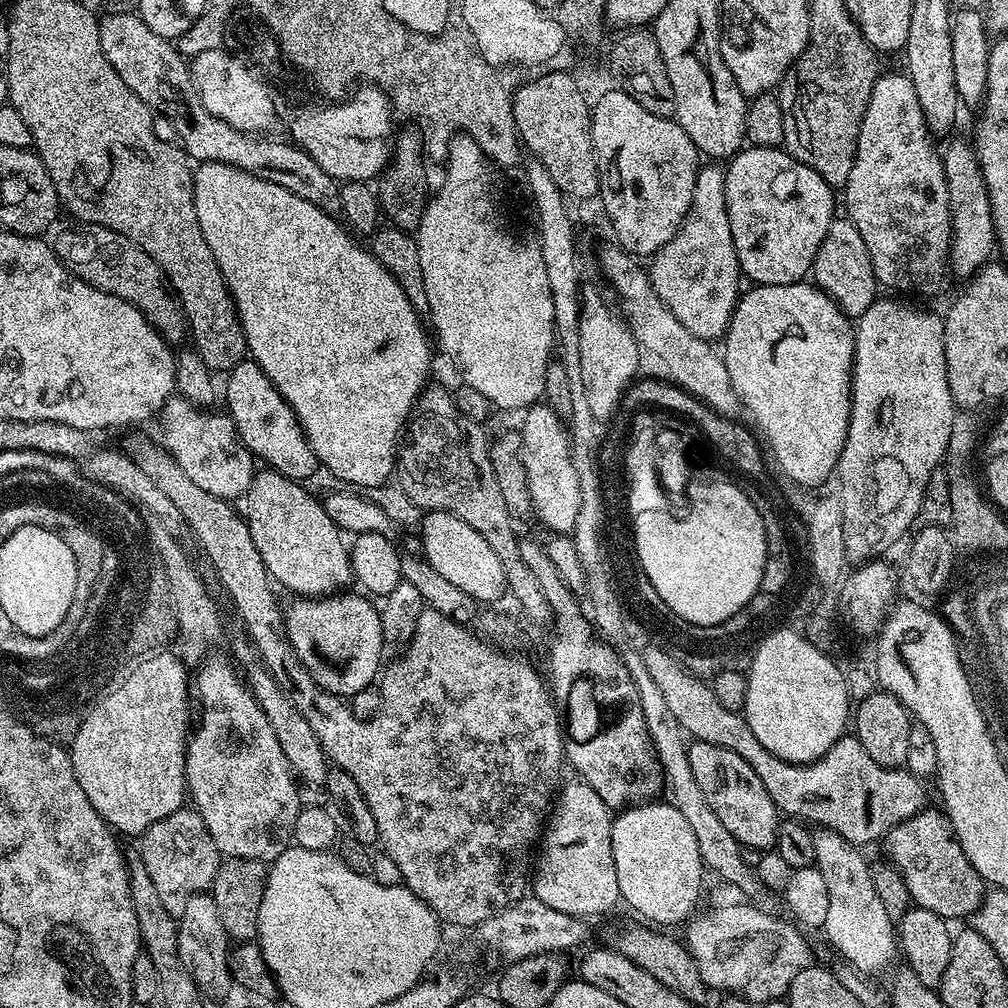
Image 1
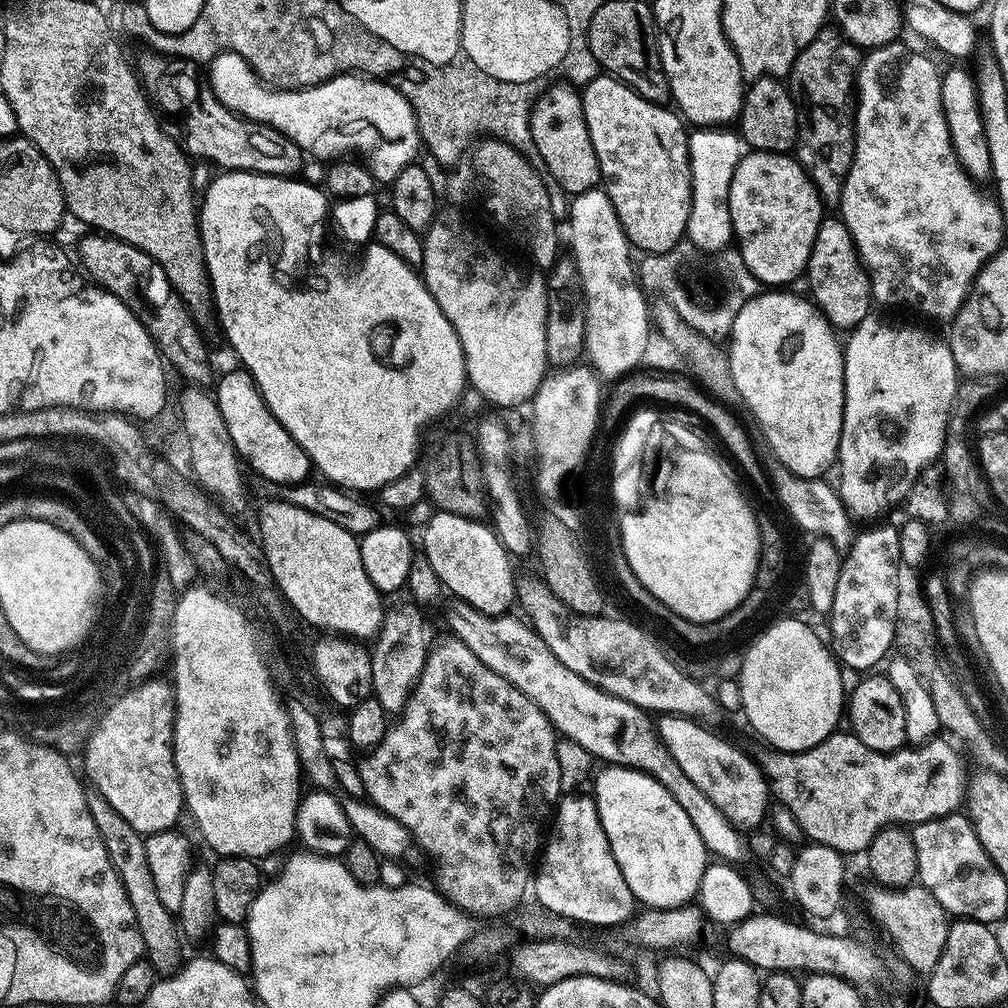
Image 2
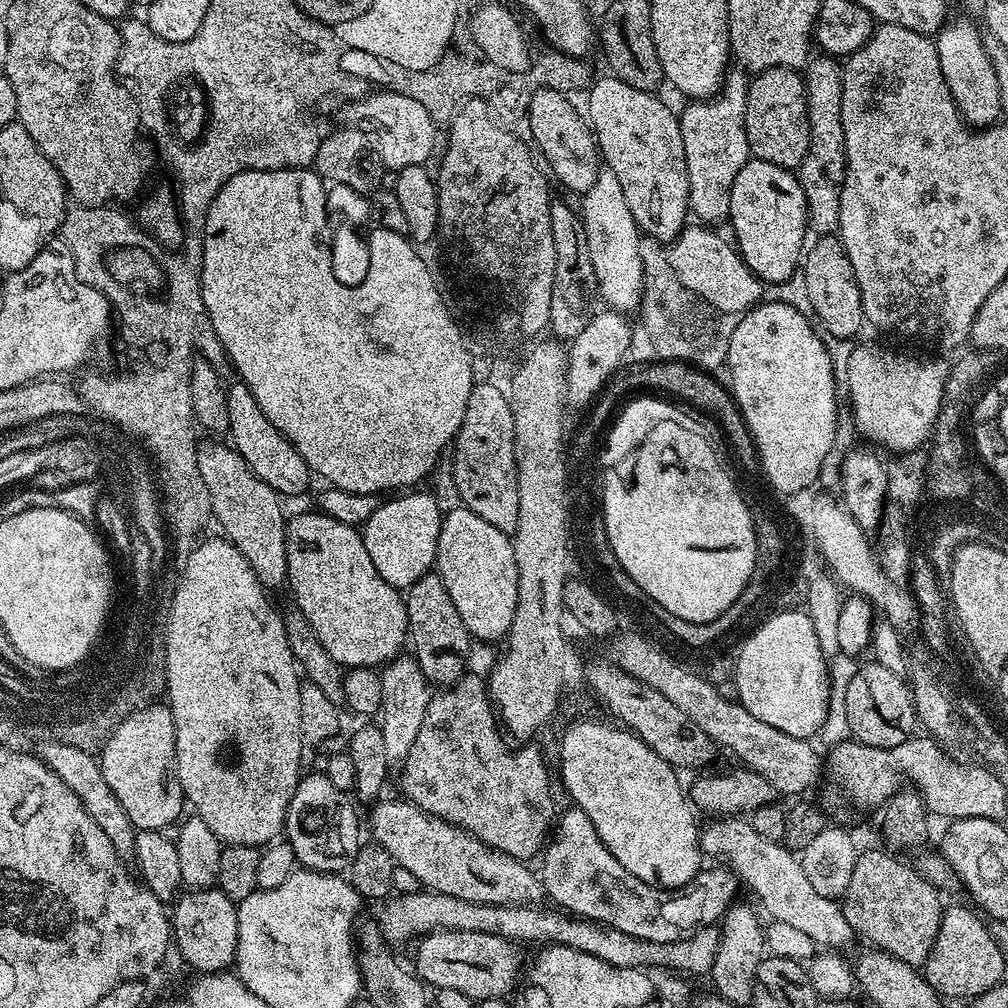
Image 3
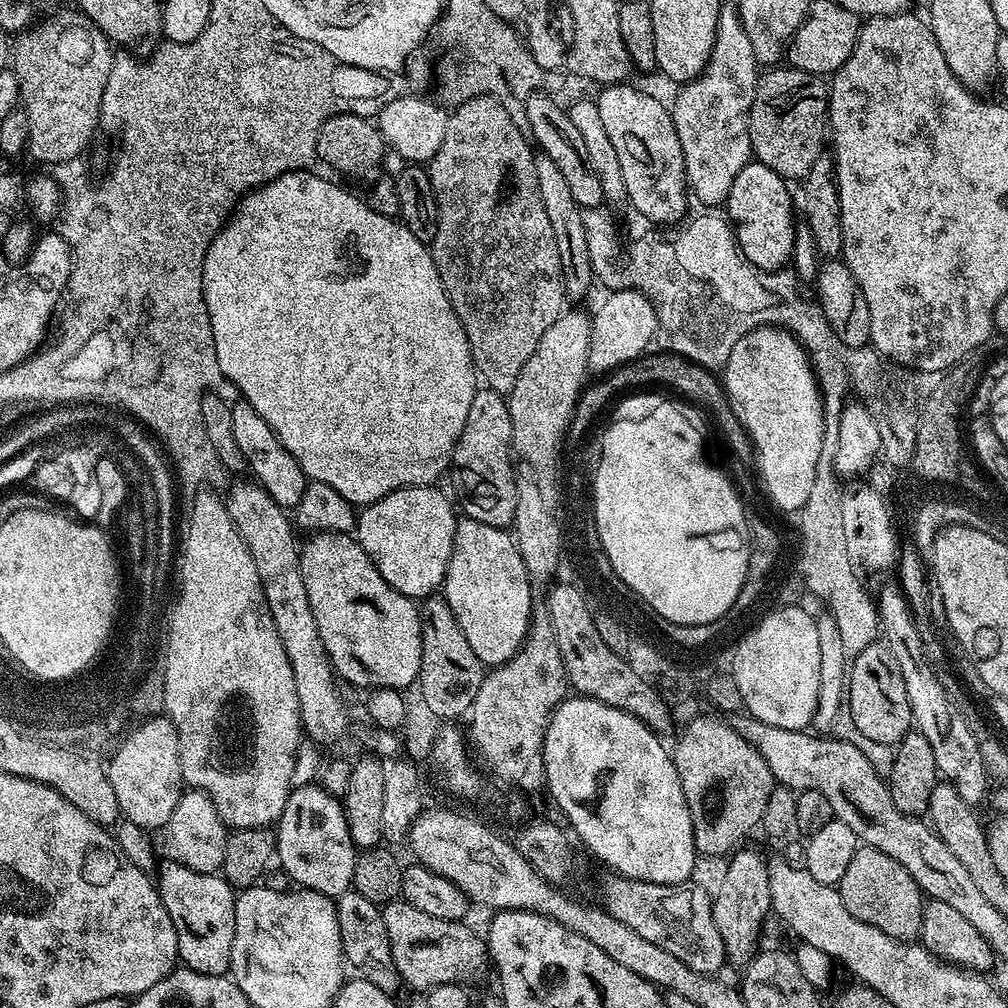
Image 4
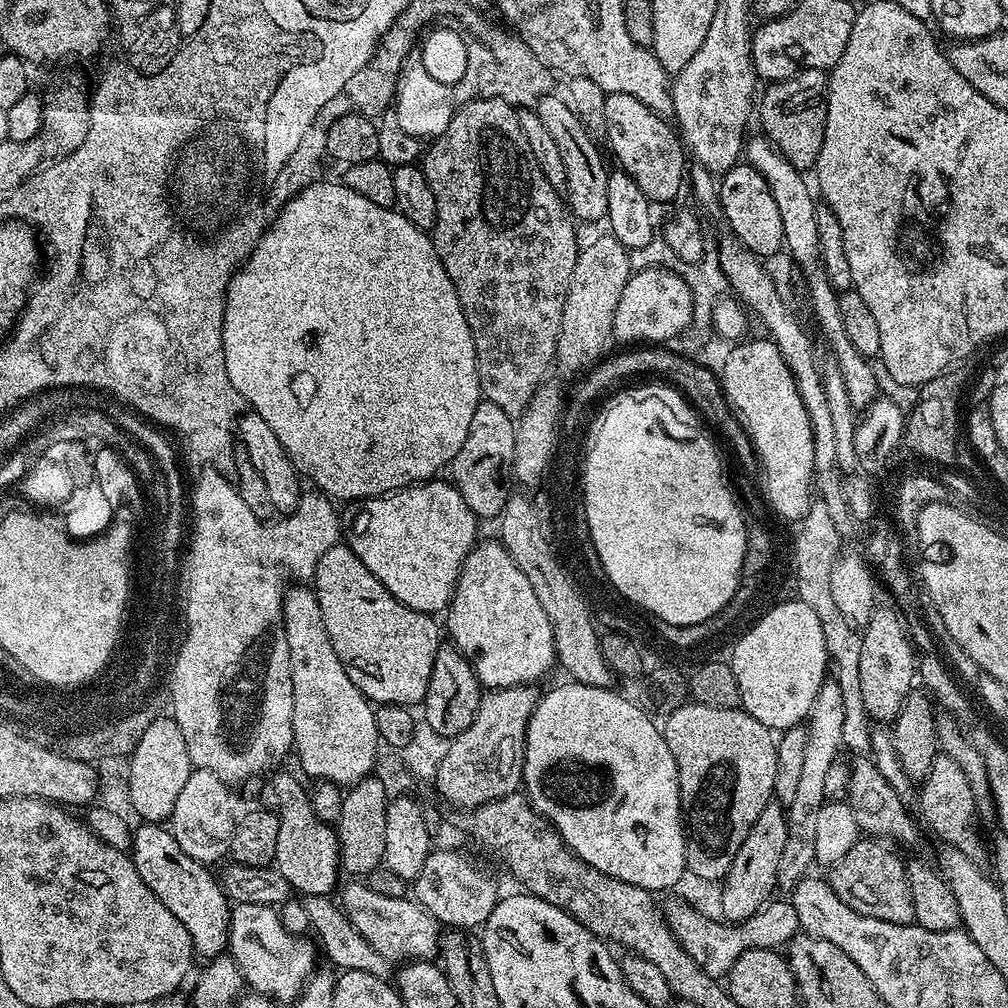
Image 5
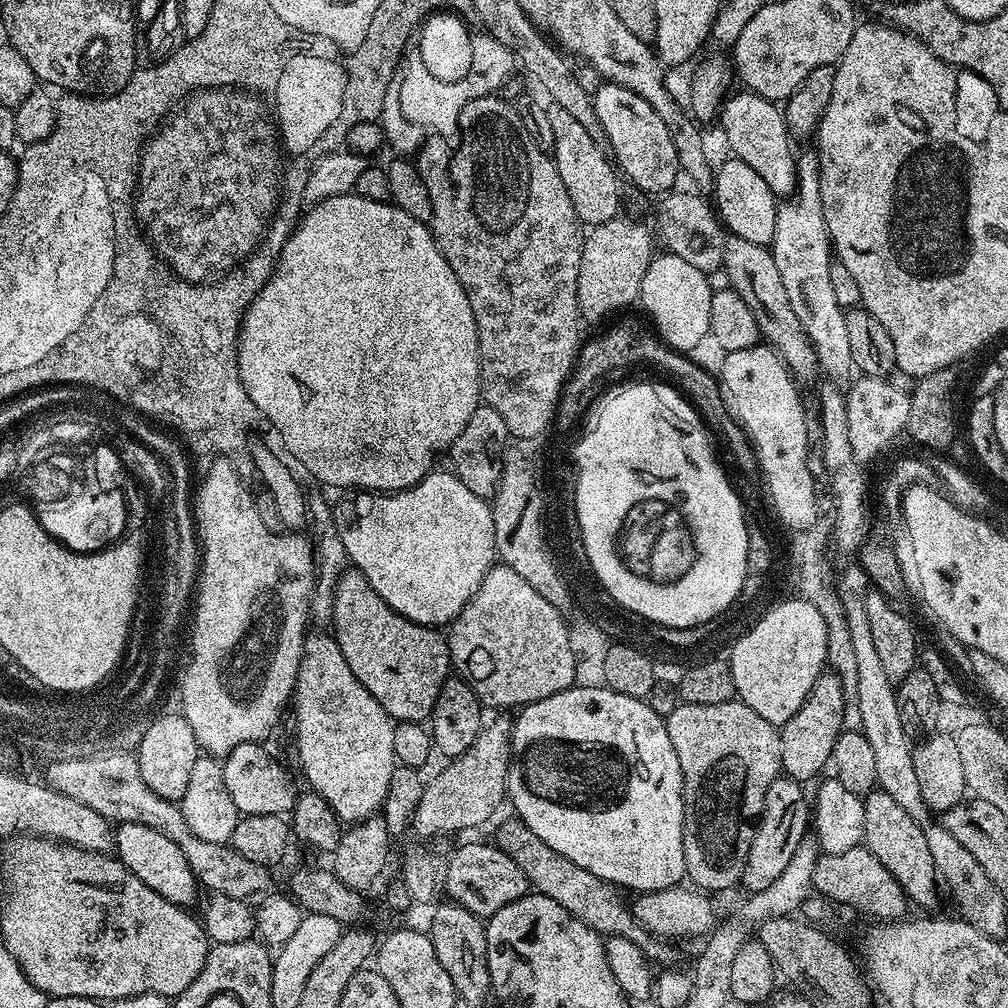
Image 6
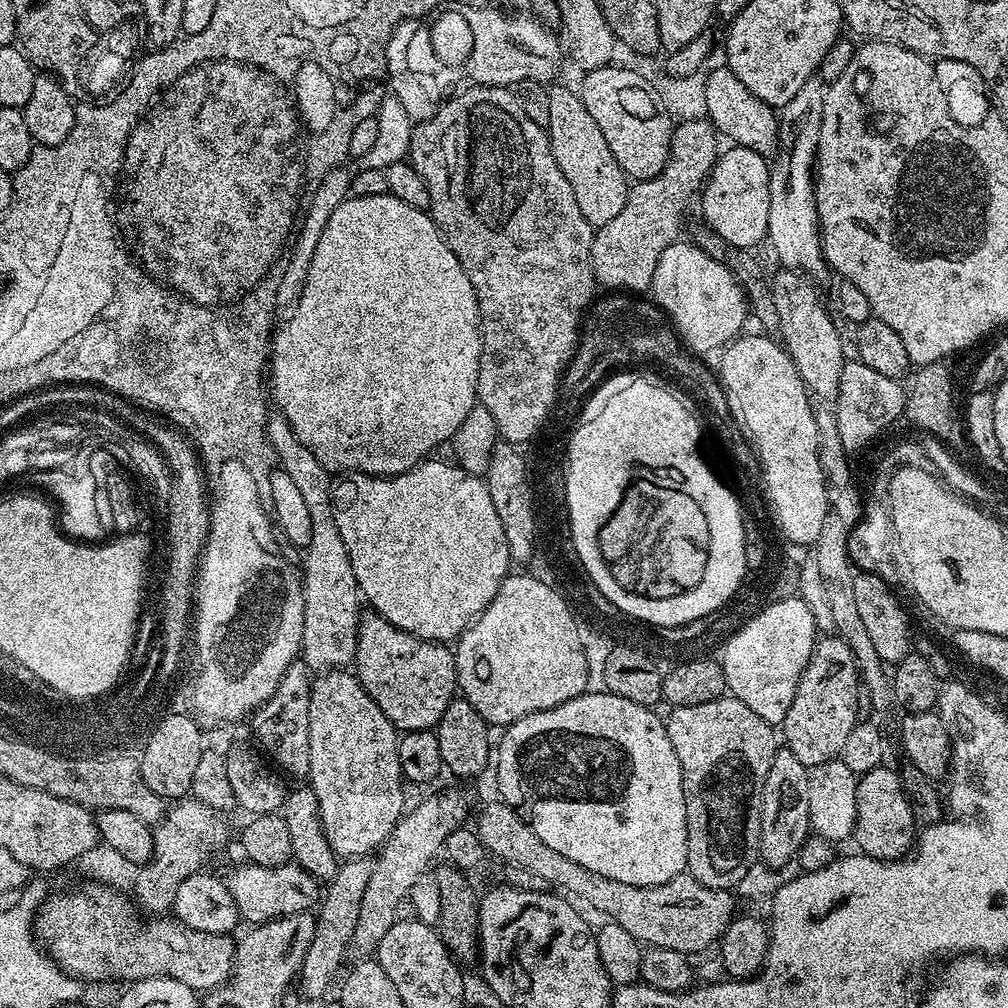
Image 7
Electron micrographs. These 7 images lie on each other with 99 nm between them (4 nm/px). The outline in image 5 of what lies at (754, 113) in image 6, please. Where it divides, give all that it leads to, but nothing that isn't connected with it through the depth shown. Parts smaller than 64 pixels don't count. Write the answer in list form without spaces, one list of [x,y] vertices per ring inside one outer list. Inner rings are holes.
[[[755,134],[756,136],[752,136],[752,135],[749,135],[747,137],[747,140],[746,140],[746,143],[745,143],[745,146],[744,146],[744,150],[743,150],[743,153],[742,153],[742,156],[743,156],[743,159],[747,162],[748,165],[750,165],[750,167],[752,167],[754,170],[758,170],[758,174],[762,174],[762,178],[764,179],[764,181],[766,182],[766,186],[770,186],[770,194],[774,194],[774,203],[776,203],[776,205],[778,205],[778,214],[782,214],[782,234],[784,235],[784,243],[786,245],[786,251],[789,253],[789,255],[792,256],[792,260],[795,264],[795,267],[797,269],[799,269],[799,271],[801,272],[804,271],[804,280],[806,283],[808,283],[808,300],[810,303],[812,303],[812,312],[814,315],[816,315],[816,322],[817,324],[820,326],[820,330],[821,332],[824,334],[825,338],[828,339],[828,344],[830,347],[832,347],[832,352],[834,355],[836,356],[833,356],[834,357],[834,363],[836,363],[836,365],[838,365],[838,367],[840,368],[840,373],[842,374],[842,378],[844,379],[844,381],[846,382],[846,394],[850,394],[850,402],[852,403],[852,406],[853,406],[853,409],[856,409],[856,410],[864,410],[864,409],[867,409],[869,404],[872,403],[872,401],[876,400],[877,396],[878,396],[878,389],[877,389],[877,384],[876,384],[876,371],[877,369],[875,367],[871,367],[870,365],[868,364],[871,364],[870,363],[870,360],[869,360],[869,357],[867,356],[863,356],[862,354],[858,354],[858,350],[854,350],[854,342],[850,342],[850,338],[846,338],[846,325],[842,323],[842,310],[840,309],[840,297],[838,295],[838,293],[836,293],[836,291],[834,291],[834,289],[832,289],[832,287],[830,286],[830,282],[828,281],[828,279],[826,278],[826,270],[824,269],[824,267],[822,267],[822,265],[820,264],[820,247],[818,246],[818,214],[816,213],[816,205],[818,203],[818,200],[817,200],[817,197],[814,195],[814,192],[813,192],[813,189],[810,187],[810,184],[809,184],[809,188],[808,189],[808,184],[806,181],[804,181],[804,176],[805,176],[805,173],[803,171],[801,171],[801,169],[799,168],[795,168],[791,162],[788,161],[788,159],[786,159],[782,153],[780,153],[777,148],[771,143],[768,141],[768,138],[767,136],[763,135],[763,134]]]

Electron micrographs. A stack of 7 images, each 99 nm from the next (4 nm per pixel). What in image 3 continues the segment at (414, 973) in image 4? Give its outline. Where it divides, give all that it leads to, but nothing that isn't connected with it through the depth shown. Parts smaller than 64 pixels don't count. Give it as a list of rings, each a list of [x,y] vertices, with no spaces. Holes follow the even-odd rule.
[[[437,930],[435,932],[429,932],[417,939],[415,941],[416,944],[416,967],[414,967],[414,972],[416,976],[423,981],[425,985],[431,986],[433,989],[441,988],[442,990],[458,990],[462,994],[466,994],[466,998],[470,998],[471,1000],[485,1000],[486,998],[504,998],[509,994],[508,991],[511,990],[512,987],[516,984],[516,979],[521,979],[522,976],[522,968],[520,972],[520,952],[515,943],[509,942],[504,939],[502,936],[496,935],[494,932],[449,932],[447,930]]]

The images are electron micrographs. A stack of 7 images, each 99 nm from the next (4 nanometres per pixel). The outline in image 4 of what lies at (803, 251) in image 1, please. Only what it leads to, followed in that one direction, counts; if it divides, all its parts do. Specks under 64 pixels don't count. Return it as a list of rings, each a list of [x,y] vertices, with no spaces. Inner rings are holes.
[[[749,162],[734,178],[734,186],[730,186],[730,194],[726,201],[727,219],[735,233],[736,244],[741,255],[761,273],[775,272],[791,261],[792,247],[796,241],[794,219],[792,220],[792,196],[788,193],[789,185],[770,166],[759,162]]]

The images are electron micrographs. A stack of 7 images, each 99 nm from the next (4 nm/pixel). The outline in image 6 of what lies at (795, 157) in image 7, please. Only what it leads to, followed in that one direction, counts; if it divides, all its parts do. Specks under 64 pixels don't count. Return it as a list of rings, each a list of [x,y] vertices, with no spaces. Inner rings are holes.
[[[815,151],[799,157],[796,166],[796,191],[787,197],[776,209],[774,222],[774,238],[770,245],[774,263],[778,265],[778,275],[782,277],[782,286],[786,286],[786,294],[790,298],[790,306],[794,306],[794,314],[798,314],[798,322],[802,322],[802,330],[806,330],[808,341],[816,352],[820,371],[829,381],[851,381],[854,376],[852,359],[850,358],[850,341],[846,331],[845,309],[838,306],[837,298],[830,283],[830,262],[834,258],[832,240],[828,236],[826,218],[822,214],[822,190],[820,189],[820,161]]]

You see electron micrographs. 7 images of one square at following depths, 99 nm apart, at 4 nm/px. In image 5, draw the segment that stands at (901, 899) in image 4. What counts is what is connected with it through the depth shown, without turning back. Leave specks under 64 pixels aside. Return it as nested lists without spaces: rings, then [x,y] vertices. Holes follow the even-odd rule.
[[[861,838],[844,857],[842,862],[831,865],[830,874],[826,879],[859,916],[869,916],[870,918],[882,918],[882,922],[894,922],[895,924],[911,924],[915,921],[914,898],[910,898],[910,882],[908,881],[908,870],[905,861],[899,860],[888,848],[887,843],[876,838]]]

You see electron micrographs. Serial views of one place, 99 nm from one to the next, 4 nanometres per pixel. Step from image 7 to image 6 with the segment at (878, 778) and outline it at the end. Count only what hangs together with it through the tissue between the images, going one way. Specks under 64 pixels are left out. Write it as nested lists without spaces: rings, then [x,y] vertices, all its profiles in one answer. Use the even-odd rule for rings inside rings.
[[[873,790],[863,797],[863,801],[863,847],[868,848],[870,854],[874,854],[874,858],[878,858],[878,862],[882,862],[882,866],[886,866],[886,870],[890,870],[890,874],[894,874],[898,886],[902,886],[905,896],[908,897],[915,907],[916,904],[920,908],[934,907],[936,904],[936,880],[938,884],[938,873],[934,866],[934,858],[930,858],[930,846],[926,846],[924,830],[918,826],[918,822],[914,822],[914,818],[910,818],[910,814],[906,814],[906,810],[902,810],[902,806],[898,806],[898,802],[894,802],[894,798],[890,798],[890,794]]]

